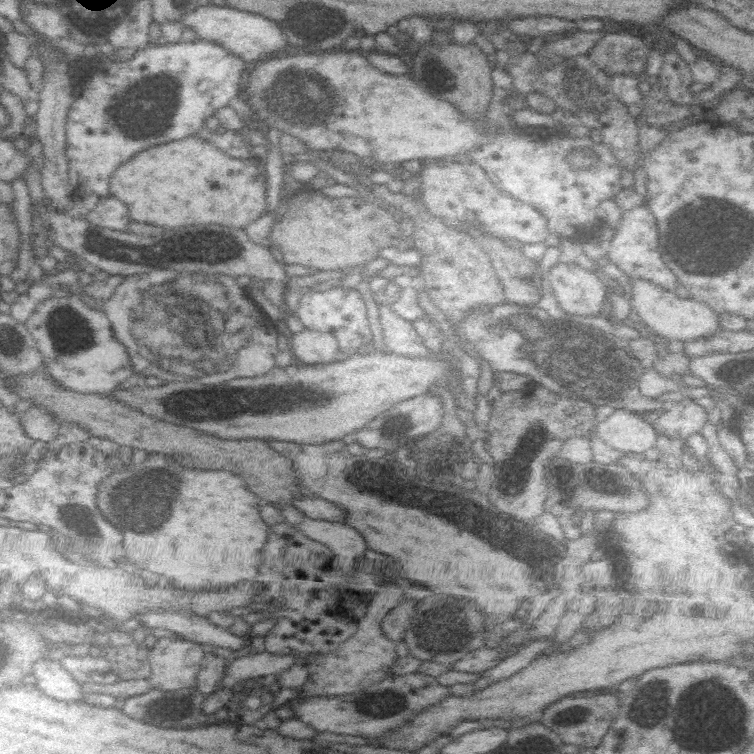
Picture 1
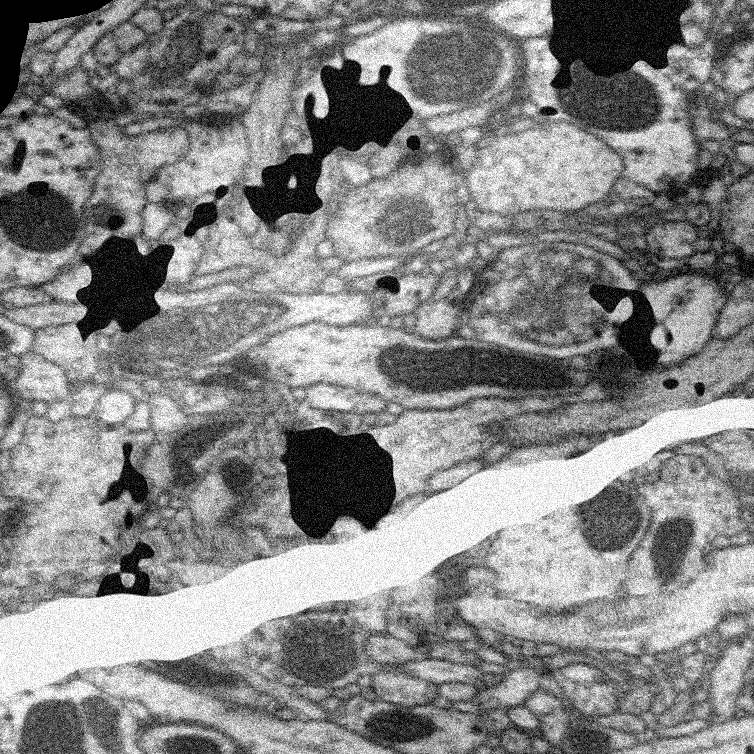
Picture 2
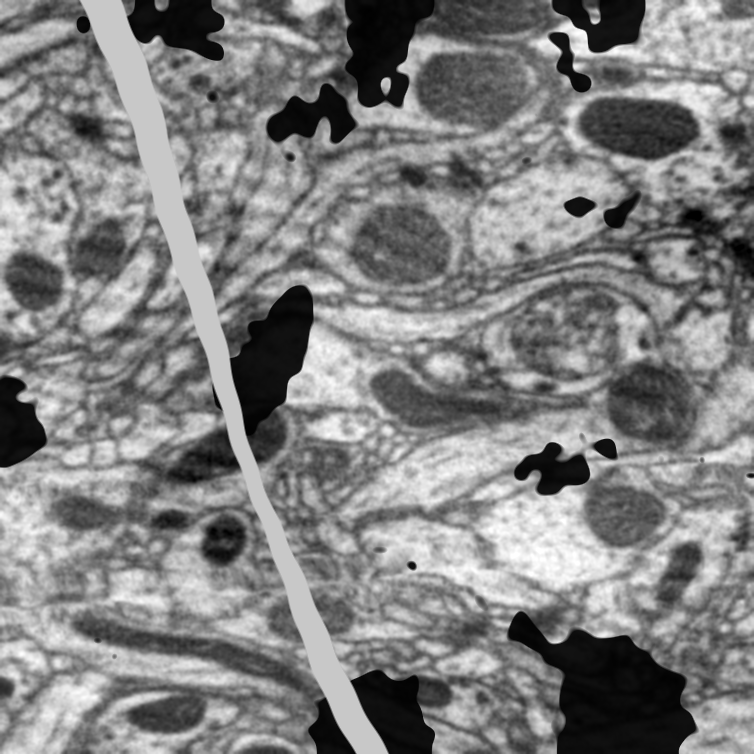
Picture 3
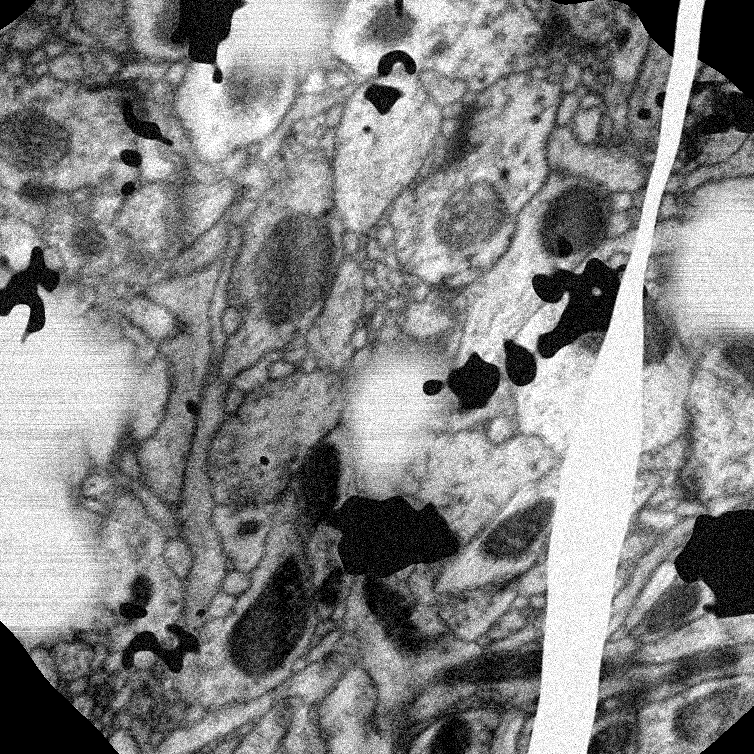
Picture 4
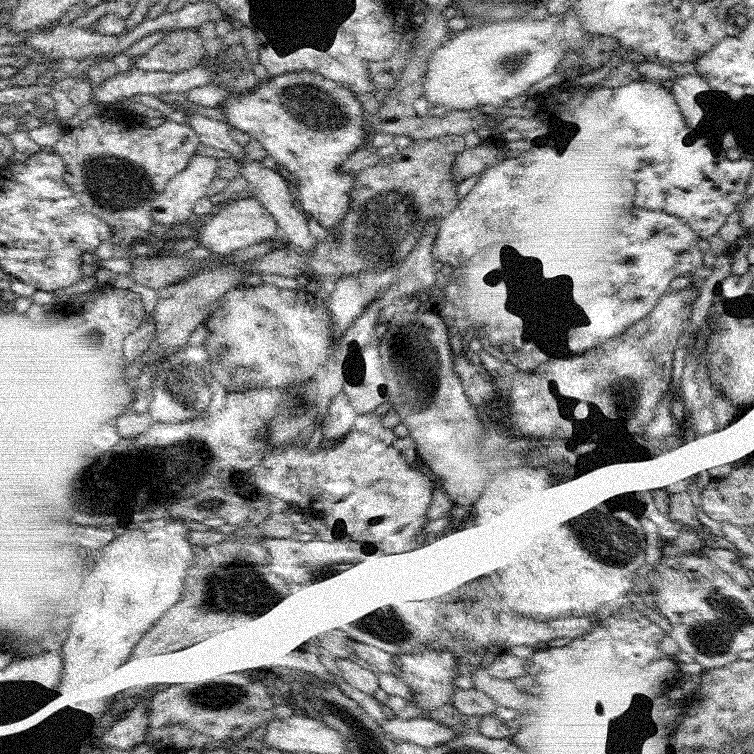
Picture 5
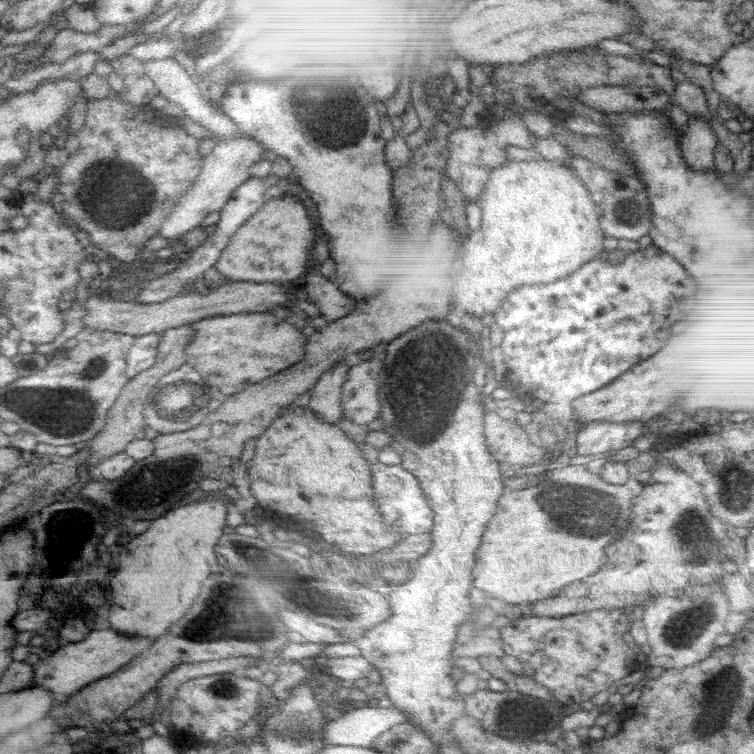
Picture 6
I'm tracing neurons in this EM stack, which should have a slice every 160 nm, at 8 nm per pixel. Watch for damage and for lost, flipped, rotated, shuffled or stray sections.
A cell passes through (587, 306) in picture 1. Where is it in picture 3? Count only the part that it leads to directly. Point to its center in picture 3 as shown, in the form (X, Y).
(206, 251)

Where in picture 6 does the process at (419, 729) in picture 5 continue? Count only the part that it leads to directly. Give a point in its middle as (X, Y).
(363, 722)

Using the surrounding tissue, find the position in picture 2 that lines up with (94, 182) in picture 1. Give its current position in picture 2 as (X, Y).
(653, 163)

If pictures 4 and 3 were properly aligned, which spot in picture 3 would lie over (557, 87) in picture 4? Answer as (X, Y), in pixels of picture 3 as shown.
(712, 272)

